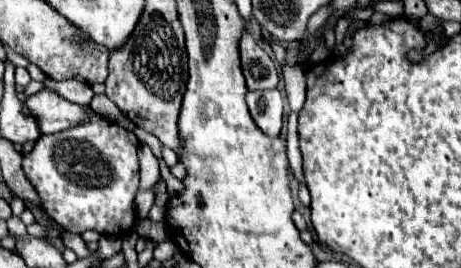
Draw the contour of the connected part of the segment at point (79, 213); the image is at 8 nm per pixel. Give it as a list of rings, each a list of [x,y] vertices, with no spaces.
[[[95,115],[87,123],[77,125],[73,129],[39,137],[33,151],[23,157],[23,171],[31,181],[31,185],[35,187],[37,195],[41,197],[41,203],[49,213],[49,217],[53,217],[69,233],[81,235],[83,231],[93,229],[99,235],[127,237],[137,219],[133,205],[135,193],[139,189],[137,149],[139,149],[139,139],[135,137],[135,133],[125,131],[117,123]]]

